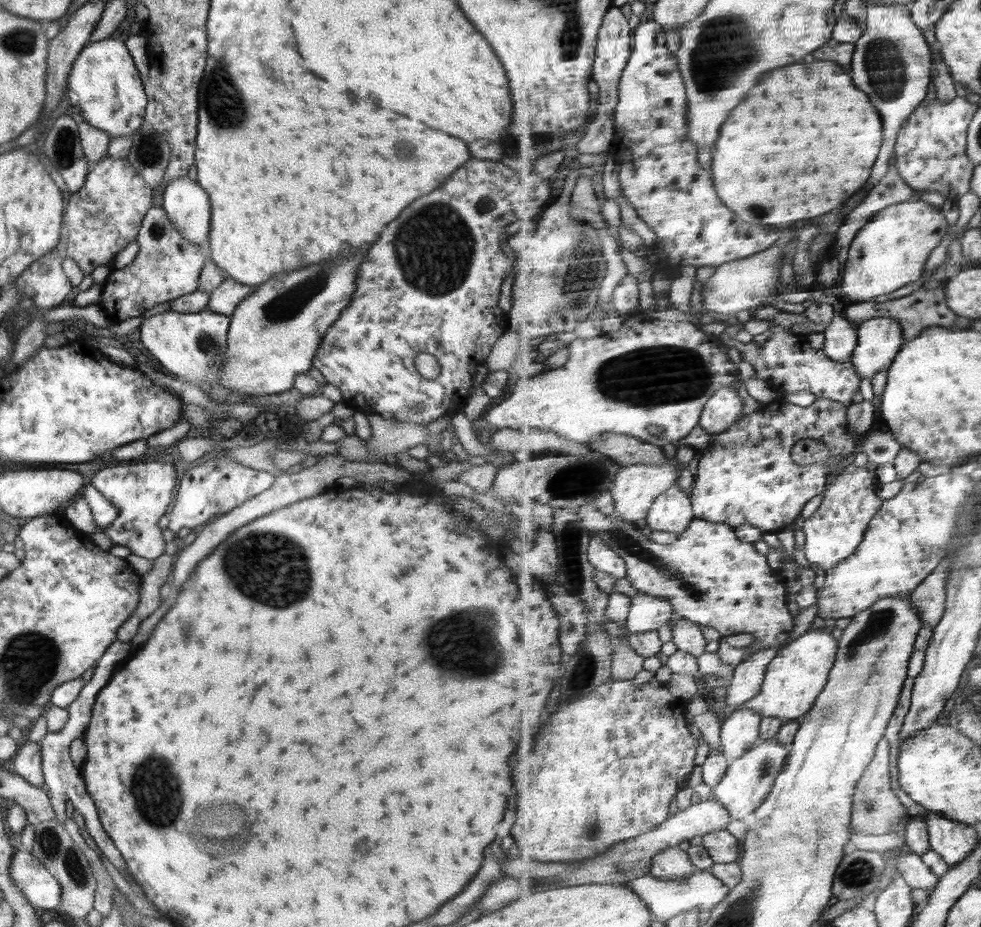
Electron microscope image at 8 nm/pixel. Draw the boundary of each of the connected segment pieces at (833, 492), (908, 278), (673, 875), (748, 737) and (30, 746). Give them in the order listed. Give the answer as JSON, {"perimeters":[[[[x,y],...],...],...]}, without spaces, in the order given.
{"perimeters":[[[[853,464],[836,483],[828,486],[820,508],[804,524],[807,534],[804,550],[810,563],[814,562],[827,572],[858,552],[874,518],[885,507],[881,498],[882,487],[878,477],[873,478],[866,466]]],[[[921,199],[900,203],[876,213],[850,246],[843,284],[840,286],[842,296],[857,302],[870,301],[920,280],[932,252],[942,244],[951,227],[942,206]]],[[[681,845],[670,847],[658,854],[651,869],[652,874],[658,878],[678,880],[692,876],[700,868],[694,864],[687,846]]],[[[751,708],[736,710],[722,725],[722,753],[731,763],[745,756],[761,738],[765,716]]],[[[27,741],[19,746],[14,756],[14,772],[32,786],[42,789],[45,778],[42,770],[41,746],[37,742]]]]}

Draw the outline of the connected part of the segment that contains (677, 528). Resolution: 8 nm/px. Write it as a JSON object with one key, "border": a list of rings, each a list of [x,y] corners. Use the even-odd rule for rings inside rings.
{"border":[[[676,484],[666,495],[658,497],[650,510],[645,524],[652,530],[664,530],[684,534],[694,523],[696,513],[689,490],[685,491]]]}

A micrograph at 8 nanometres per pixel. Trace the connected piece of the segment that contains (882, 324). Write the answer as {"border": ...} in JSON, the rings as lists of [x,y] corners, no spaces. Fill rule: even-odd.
{"border":[[[874,318],[859,327],[859,343],[852,362],[862,378],[874,378],[880,370],[888,370],[898,358],[907,340],[905,327],[897,318]]]}

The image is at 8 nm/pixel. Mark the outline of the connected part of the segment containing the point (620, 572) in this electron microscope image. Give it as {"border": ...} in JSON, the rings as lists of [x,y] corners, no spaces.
{"border":[[[602,537],[591,539],[588,551],[589,561],[597,570],[602,570],[618,578],[627,578],[629,568],[626,560],[604,541]]]}

